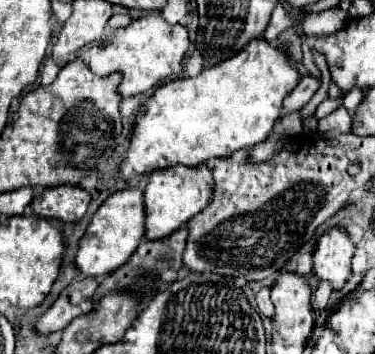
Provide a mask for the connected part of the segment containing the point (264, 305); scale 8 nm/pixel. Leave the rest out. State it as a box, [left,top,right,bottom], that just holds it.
[257,287,275,319]

